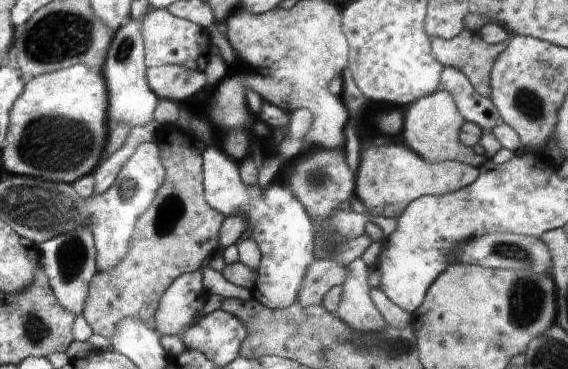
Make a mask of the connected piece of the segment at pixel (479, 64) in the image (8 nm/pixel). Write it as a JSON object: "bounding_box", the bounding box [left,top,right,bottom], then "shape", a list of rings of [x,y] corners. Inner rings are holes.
{"bounding_box":[430,28,507,96],"shape":[[[464,28],[457,37],[430,37],[433,55],[444,67],[461,70],[481,96],[491,95],[490,73],[507,43],[487,44],[476,31]]]}

